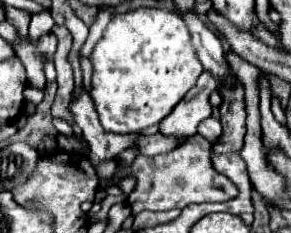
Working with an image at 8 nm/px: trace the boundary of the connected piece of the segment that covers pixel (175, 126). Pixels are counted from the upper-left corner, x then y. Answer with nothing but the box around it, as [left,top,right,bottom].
[160,72,218,136]

